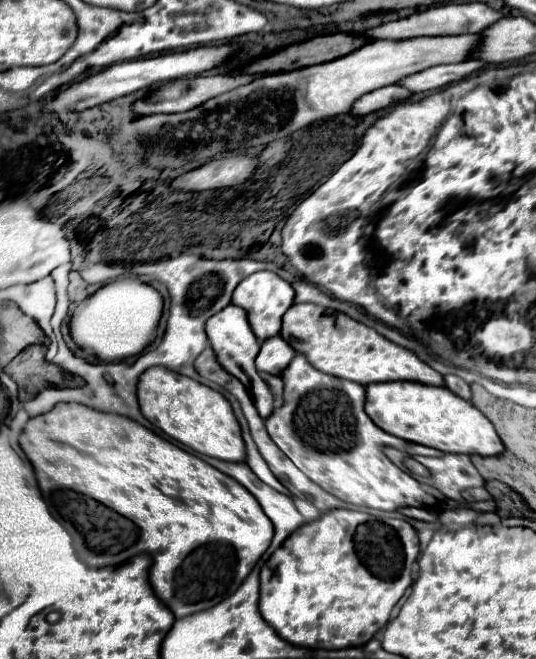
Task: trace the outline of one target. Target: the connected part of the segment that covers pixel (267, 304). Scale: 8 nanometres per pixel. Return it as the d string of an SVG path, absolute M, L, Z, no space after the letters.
M259 271L251 277L245 277L233 291L233 303L241 309L247 311L247 319L249 319L249 325L253 329L253 333L257 335L257 339L265 341L273 335L279 333L281 329L281 317L283 313L293 305L293 287L283 281L279 275L271 273L271 271Z

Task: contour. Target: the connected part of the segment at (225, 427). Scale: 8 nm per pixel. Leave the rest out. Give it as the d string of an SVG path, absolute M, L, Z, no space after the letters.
M151 367L139 377L137 399L141 413L159 425L171 439L223 461L245 461L245 443L241 427L231 411L229 401L207 385L163 367Z

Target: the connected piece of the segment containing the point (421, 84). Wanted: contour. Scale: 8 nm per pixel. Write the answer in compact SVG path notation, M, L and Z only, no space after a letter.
M463 61L463 63L453 63L453 65L435 65L425 71L419 71L415 75L403 77L403 81L397 81L395 85L411 91L411 93L423 93L423 91L435 91L441 89L449 83L461 81L469 77L471 73L483 69L485 63L481 61Z

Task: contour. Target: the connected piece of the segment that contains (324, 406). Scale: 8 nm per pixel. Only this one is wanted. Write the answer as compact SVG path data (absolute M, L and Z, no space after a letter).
M295 353L287 371L281 373L285 383L283 405L265 419L265 427L275 445L319 487L327 493L361 507L397 511L403 507L425 509L439 501L439 493L423 487L411 475L401 471L383 453L383 447L395 447L409 455L443 455L437 449L403 441L379 429L363 411L365 387L355 381L343 381L313 369L313 365Z

